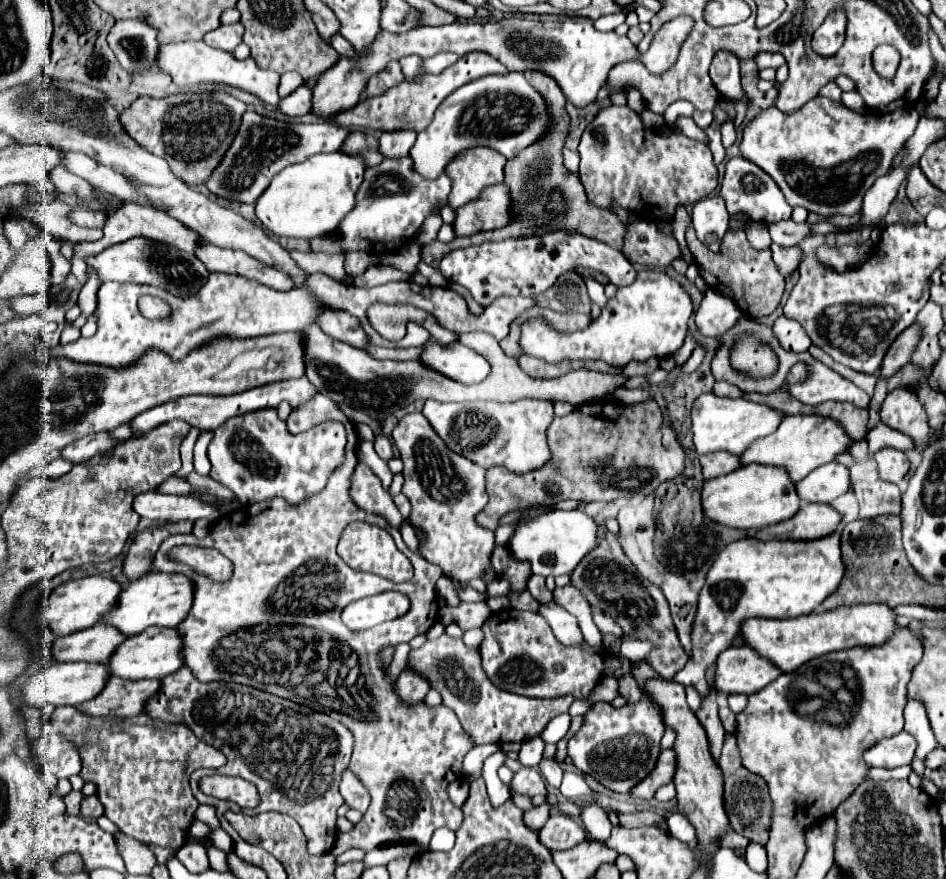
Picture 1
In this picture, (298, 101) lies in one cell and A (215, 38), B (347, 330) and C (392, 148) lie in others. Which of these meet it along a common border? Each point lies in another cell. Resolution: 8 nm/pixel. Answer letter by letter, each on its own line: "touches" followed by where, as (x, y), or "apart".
A: apart
B: apart
C: apart

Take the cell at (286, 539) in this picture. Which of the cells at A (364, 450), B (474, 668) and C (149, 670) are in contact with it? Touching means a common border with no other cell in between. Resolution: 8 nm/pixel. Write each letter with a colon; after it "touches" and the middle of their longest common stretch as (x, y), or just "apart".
A: touches (355, 451)
B: touches (460, 722)
C: touches (183, 645)

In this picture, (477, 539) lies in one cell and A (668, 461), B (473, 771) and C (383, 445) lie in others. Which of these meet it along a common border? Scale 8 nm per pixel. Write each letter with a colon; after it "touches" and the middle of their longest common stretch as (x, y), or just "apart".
A: touches (485, 506)
B: apart
C: touches (393, 445)

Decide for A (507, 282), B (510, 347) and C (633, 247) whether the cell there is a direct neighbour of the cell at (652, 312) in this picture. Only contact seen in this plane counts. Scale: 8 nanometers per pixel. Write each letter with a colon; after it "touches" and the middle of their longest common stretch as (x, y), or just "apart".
A: touches (631, 282)
B: touches (519, 336)
C: touches (653, 268)

